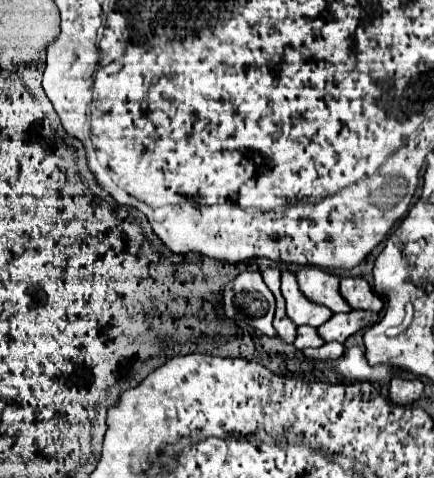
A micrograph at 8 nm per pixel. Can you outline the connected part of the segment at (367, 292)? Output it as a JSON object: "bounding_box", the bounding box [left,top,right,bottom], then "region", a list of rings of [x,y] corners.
{"bounding_box":[341,277,383,311],"region":[[[343,277],[341,279],[341,295],[353,309],[369,309],[381,311],[383,297],[371,289],[371,285],[361,277]]]}

